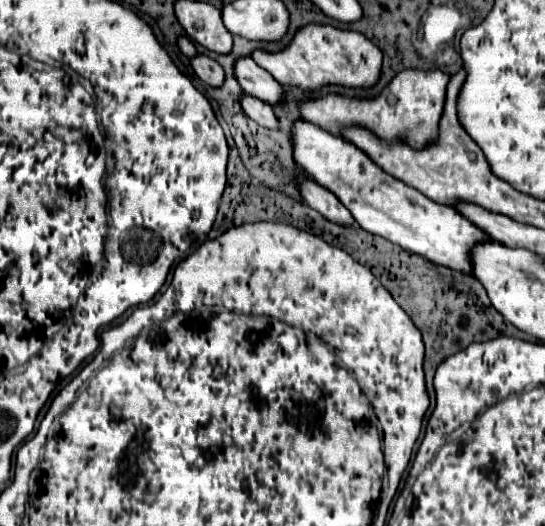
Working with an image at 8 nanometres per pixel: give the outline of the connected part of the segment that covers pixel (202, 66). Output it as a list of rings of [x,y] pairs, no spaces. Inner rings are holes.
[[[197,54],[191,58],[191,66],[195,70],[195,74],[209,86],[221,86],[223,84],[223,68],[209,56],[205,54]]]

